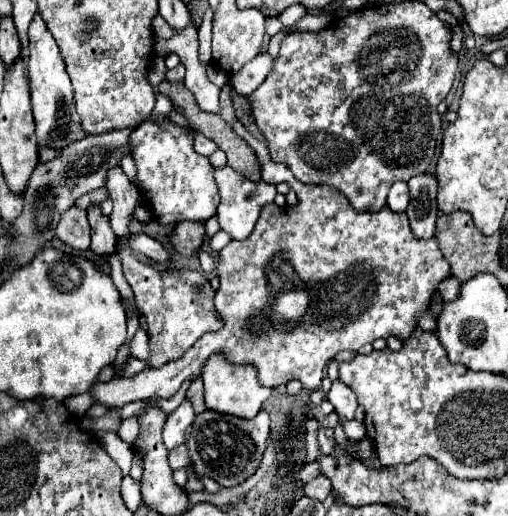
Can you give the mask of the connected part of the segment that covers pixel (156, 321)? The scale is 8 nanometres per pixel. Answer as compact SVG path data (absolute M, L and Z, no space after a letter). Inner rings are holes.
M119 252L123 274L135 292L139 312L147 322L149 334L149 360L147 368L161 368L171 360L179 360L205 332L221 328L221 318L215 310L215 292L209 280L195 270L157 270L149 264L135 260L131 252Z

